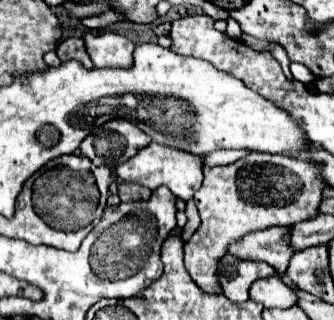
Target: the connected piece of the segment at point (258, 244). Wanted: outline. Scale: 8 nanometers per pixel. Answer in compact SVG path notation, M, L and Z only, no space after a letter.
M292 225L268 227L264 231L254 231L244 235L240 241L228 247L230 253L240 255L242 259L260 259L276 269L278 275L284 275L288 269L288 261L294 255L290 247L290 231Z

